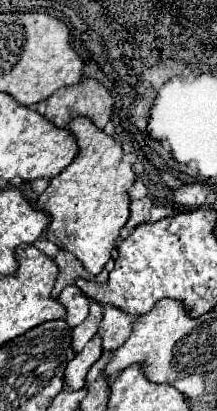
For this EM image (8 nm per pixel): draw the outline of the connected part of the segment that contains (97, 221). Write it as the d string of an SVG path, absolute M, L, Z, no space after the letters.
M76 117L68 129L78 143L78 155L60 175L50 179L36 207L50 215L46 239L58 249L74 253L88 273L98 275L110 259L114 239L128 221L130 197L126 191L134 183L134 171L130 163L122 163L124 151L114 143L114 137L96 129L86 117Z

